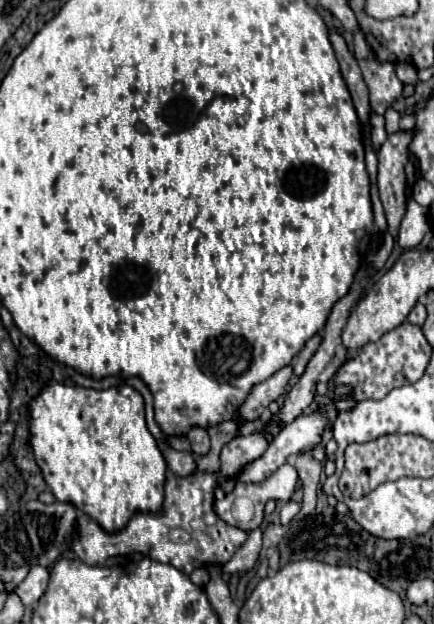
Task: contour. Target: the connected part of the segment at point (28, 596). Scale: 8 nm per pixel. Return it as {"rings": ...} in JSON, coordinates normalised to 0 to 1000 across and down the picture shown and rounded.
{"rings":[[[83,905],[83,909],[69,912],[69,918],[51,931],[51,938],[37,941],[37,954],[46,954],[46,960],[51,960],[55,970],[83,970],[92,963],[92,957],[106,947],[111,925],[115,925],[115,918],[97,905]]]}

